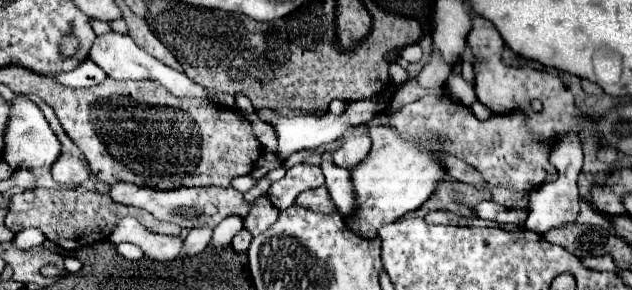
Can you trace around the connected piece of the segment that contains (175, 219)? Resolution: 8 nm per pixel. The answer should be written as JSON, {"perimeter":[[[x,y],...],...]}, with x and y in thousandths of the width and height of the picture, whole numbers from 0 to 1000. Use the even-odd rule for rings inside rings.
{"perimeter":[[[184,631],[184,638],[177,638],[174,679],[184,700],[228,721],[228,728],[241,734],[247,755],[278,769],[288,790],[310,790],[310,783],[323,783],[323,776],[339,790],[361,741],[389,748],[399,714],[399,700],[389,693],[386,672],[380,659],[373,659],[370,645],[361,645],[361,652],[354,652],[354,645],[301,645],[301,652],[278,652],[278,659],[244,659],[244,652],[215,645],[209,631]]]}

